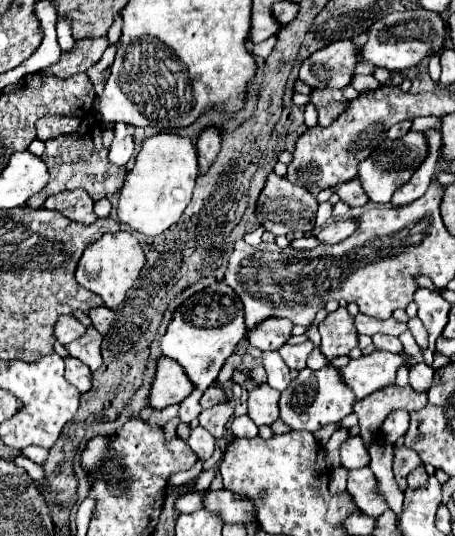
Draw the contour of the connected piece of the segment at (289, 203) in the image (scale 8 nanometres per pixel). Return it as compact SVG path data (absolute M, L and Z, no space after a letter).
M270 173L256 203L256 217L258 217L258 223L274 235L288 235L298 231L308 233L308 231L314 231L316 209L318 209L318 201L304 187L290 183L286 177Z

